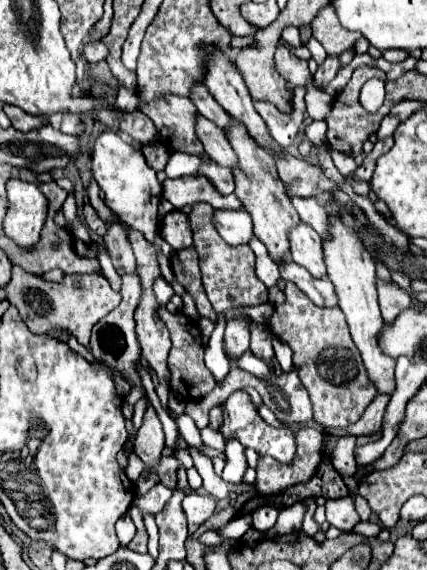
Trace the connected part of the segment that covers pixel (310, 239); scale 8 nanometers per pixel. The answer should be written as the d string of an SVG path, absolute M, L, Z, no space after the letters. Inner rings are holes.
M300 222L298 226L288 230L288 240L290 240L290 254L296 264L304 266L316 278L326 274L320 254L320 236L314 228Z

